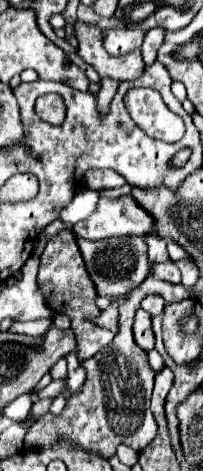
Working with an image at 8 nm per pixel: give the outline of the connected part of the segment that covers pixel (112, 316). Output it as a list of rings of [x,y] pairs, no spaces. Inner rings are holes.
[[[113,302],[107,310],[103,310],[103,314],[97,318],[97,324],[113,332],[119,332],[119,304]]]

